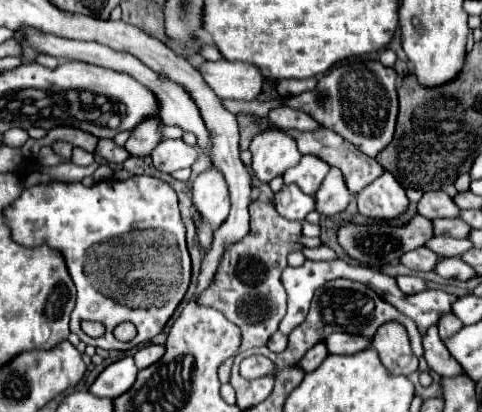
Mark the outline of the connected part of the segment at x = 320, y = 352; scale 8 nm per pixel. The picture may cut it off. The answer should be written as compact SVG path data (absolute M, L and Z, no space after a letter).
M320 342L320 344L316 344L314 348L310 348L308 352L306 352L306 356L298 362L300 366L302 366L302 370L304 372L312 372L324 358L328 356L328 352L326 352L326 346Z

